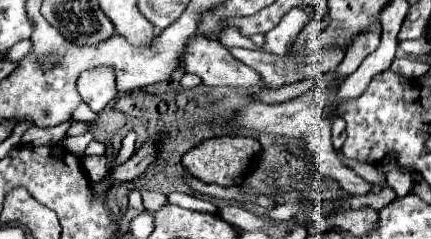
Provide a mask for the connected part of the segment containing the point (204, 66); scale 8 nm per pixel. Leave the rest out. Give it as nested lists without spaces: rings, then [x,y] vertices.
[[[199,37],[187,41],[187,47],[179,61],[179,69],[201,77],[203,85],[209,87],[229,85],[229,87],[249,89],[257,85],[261,79],[251,67],[233,59],[231,53],[227,53],[227,49],[219,41],[209,41]]]

